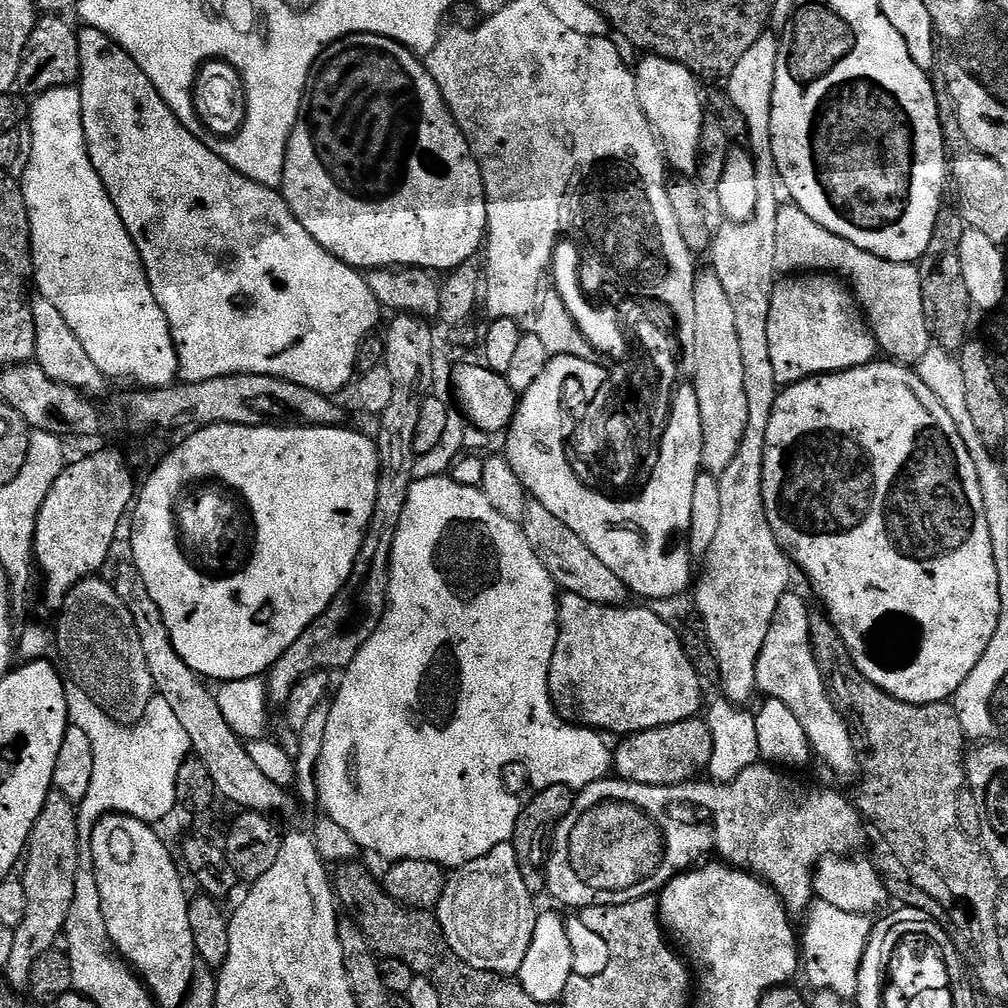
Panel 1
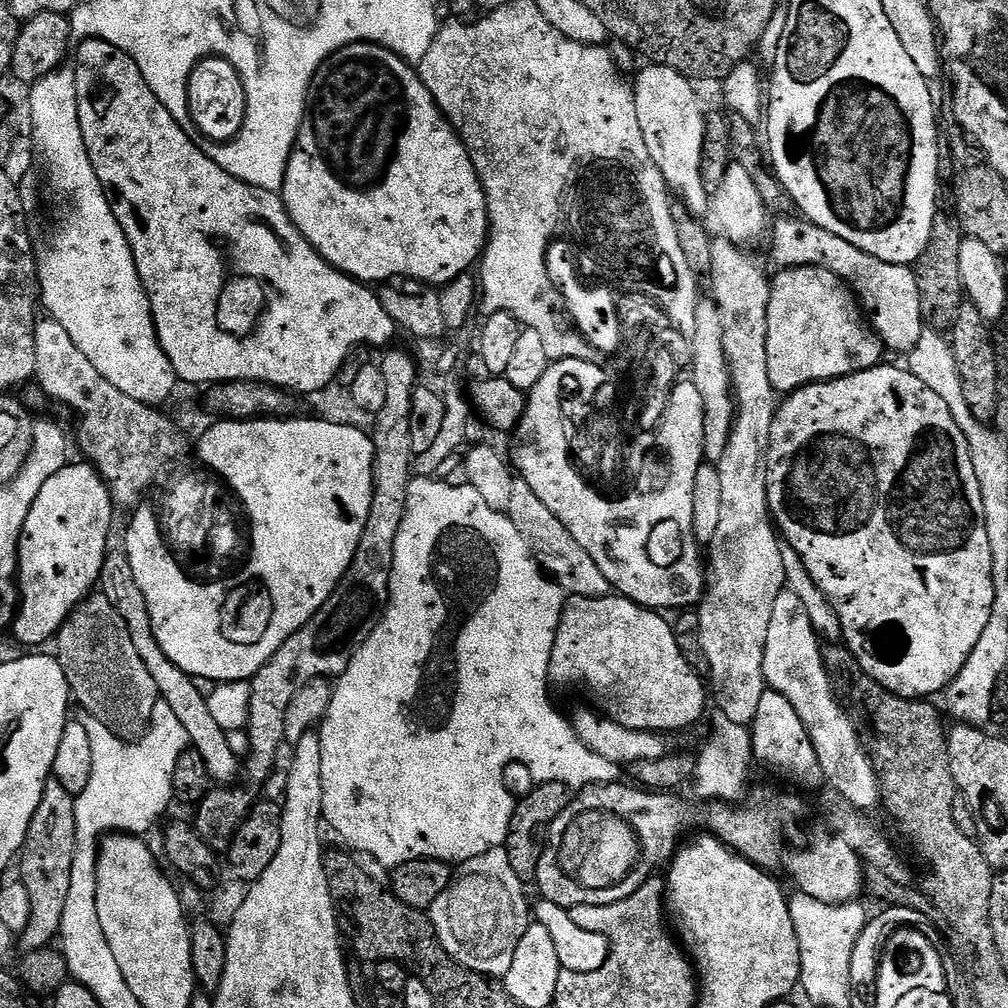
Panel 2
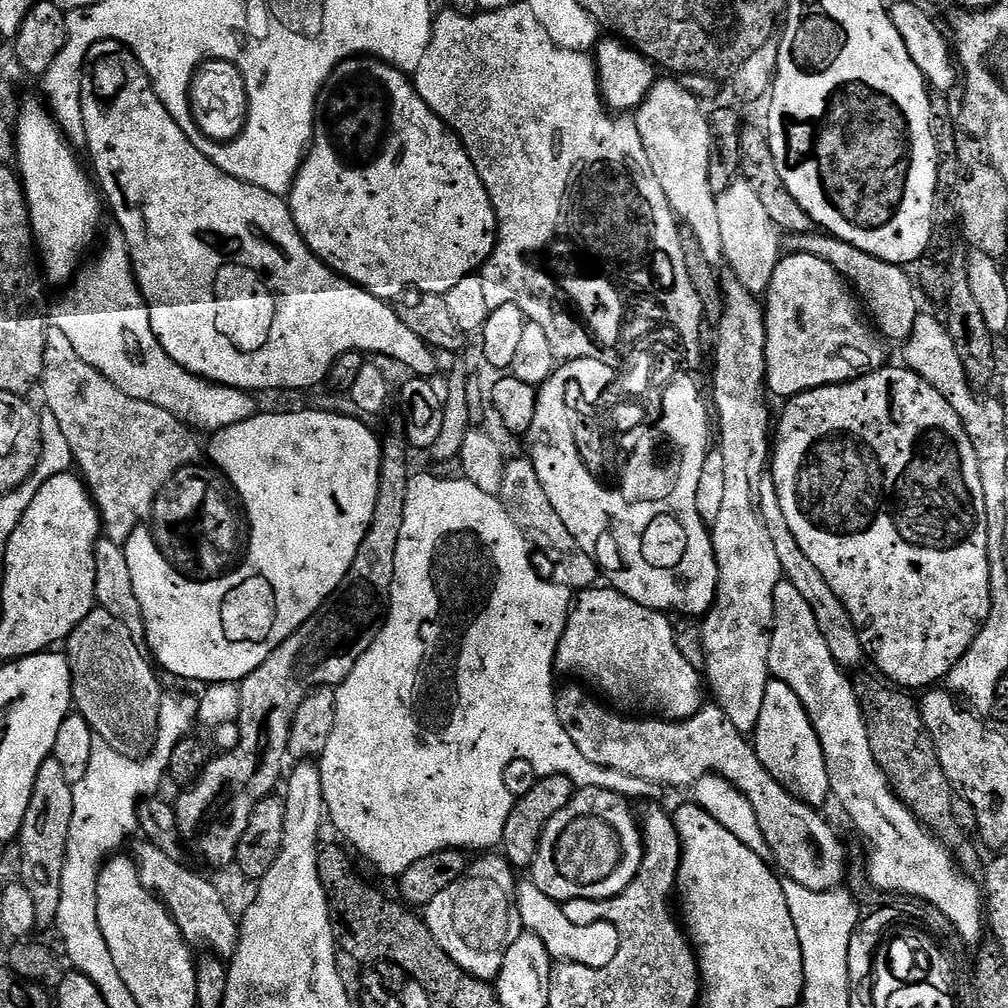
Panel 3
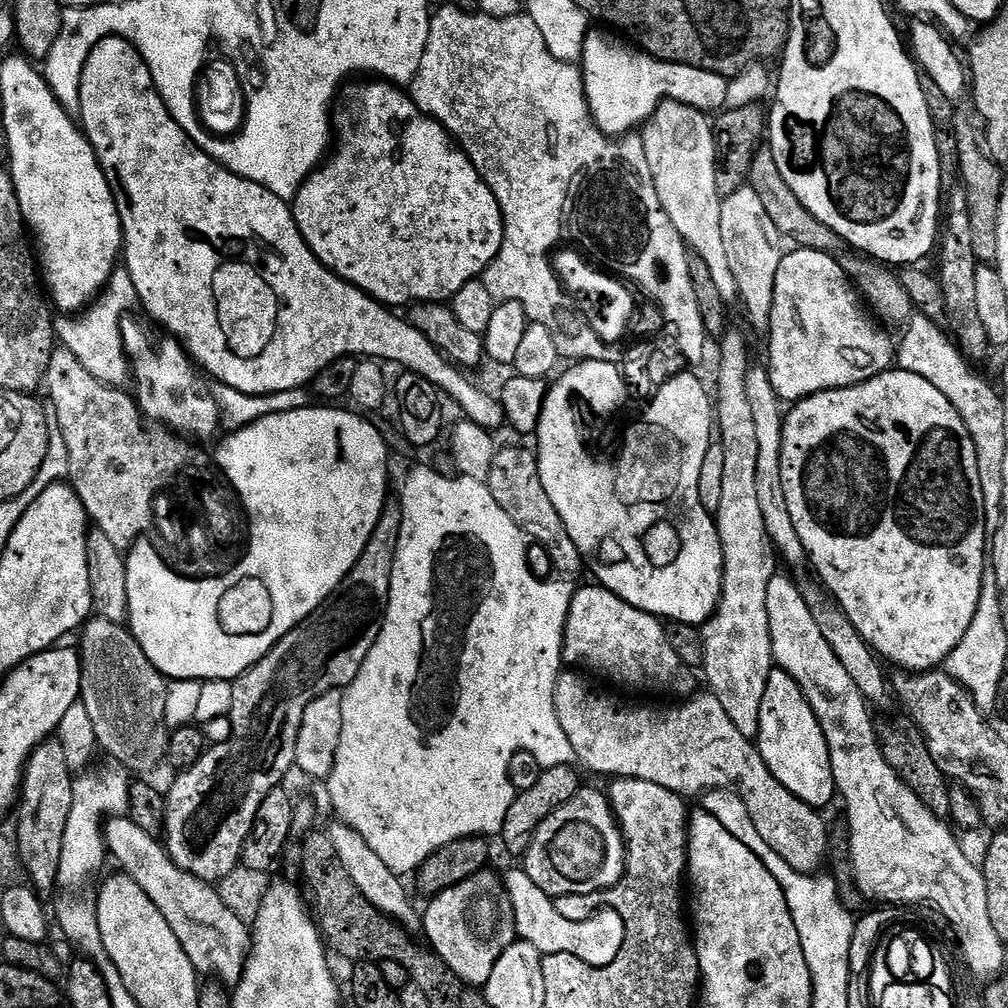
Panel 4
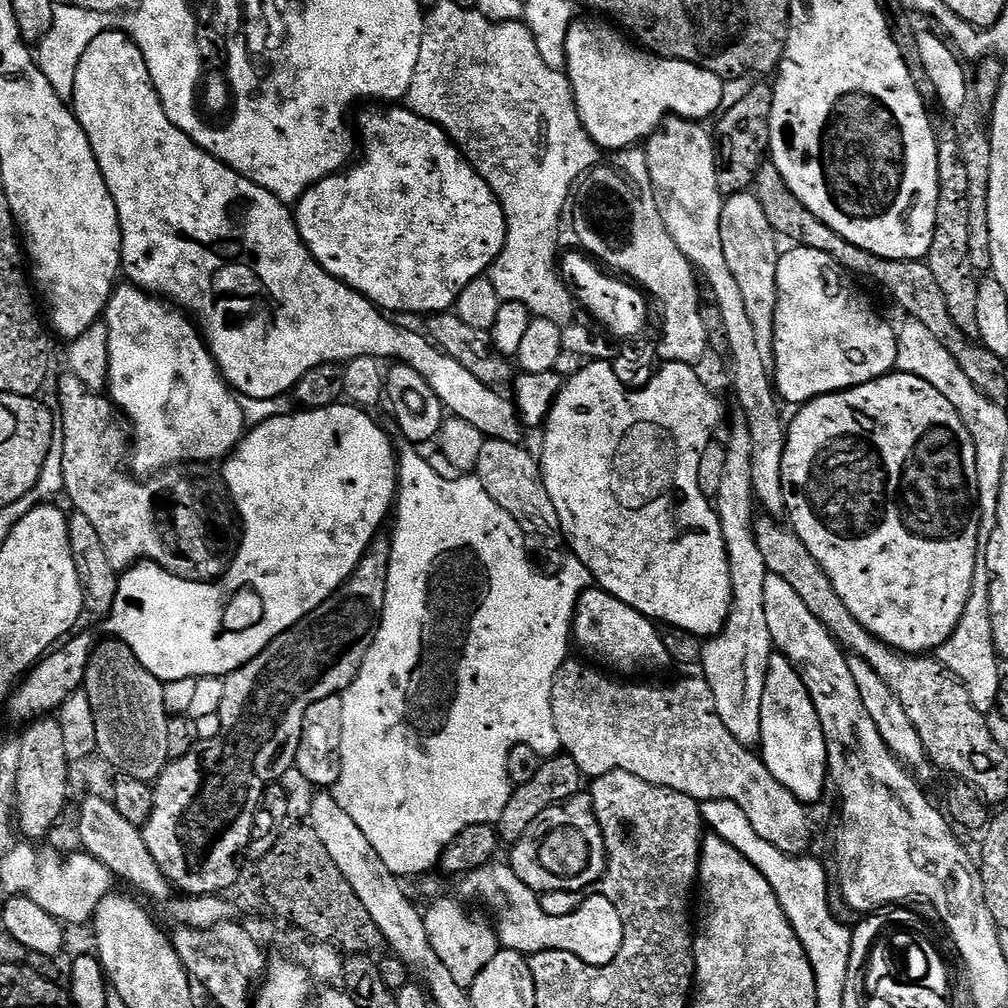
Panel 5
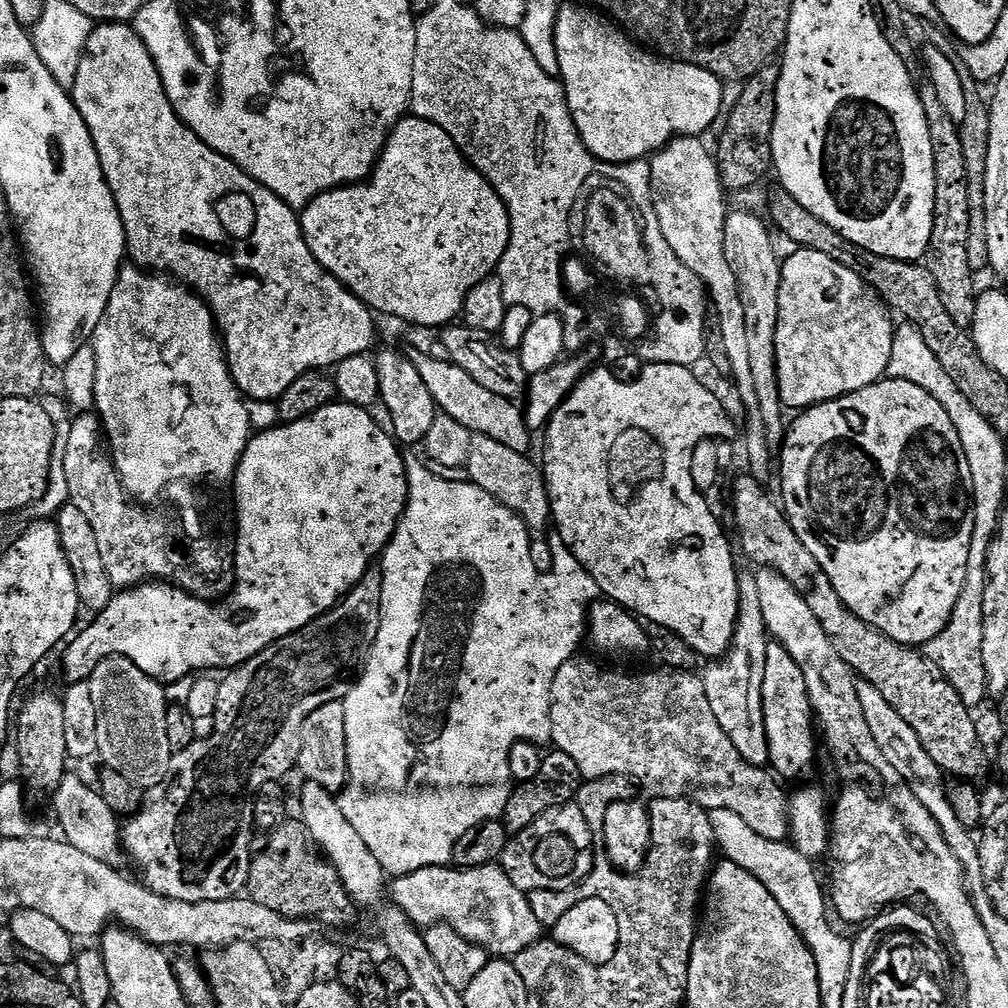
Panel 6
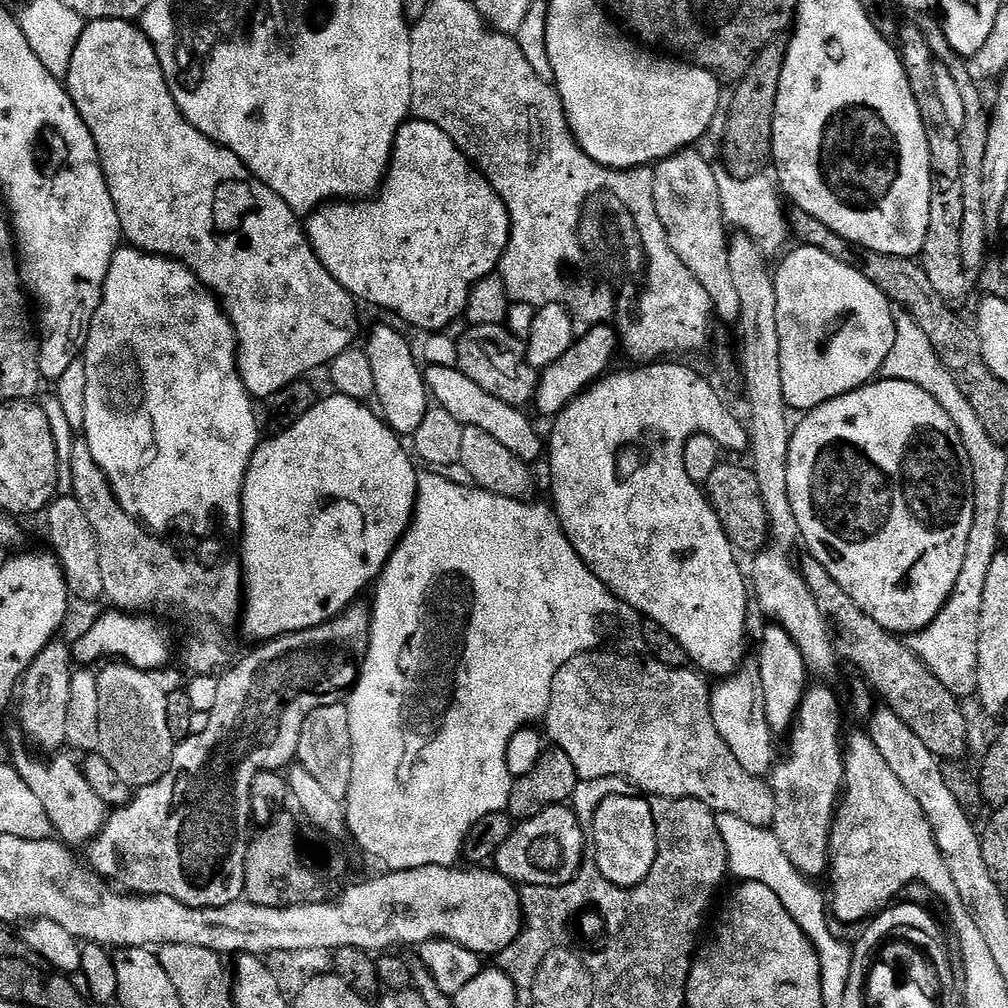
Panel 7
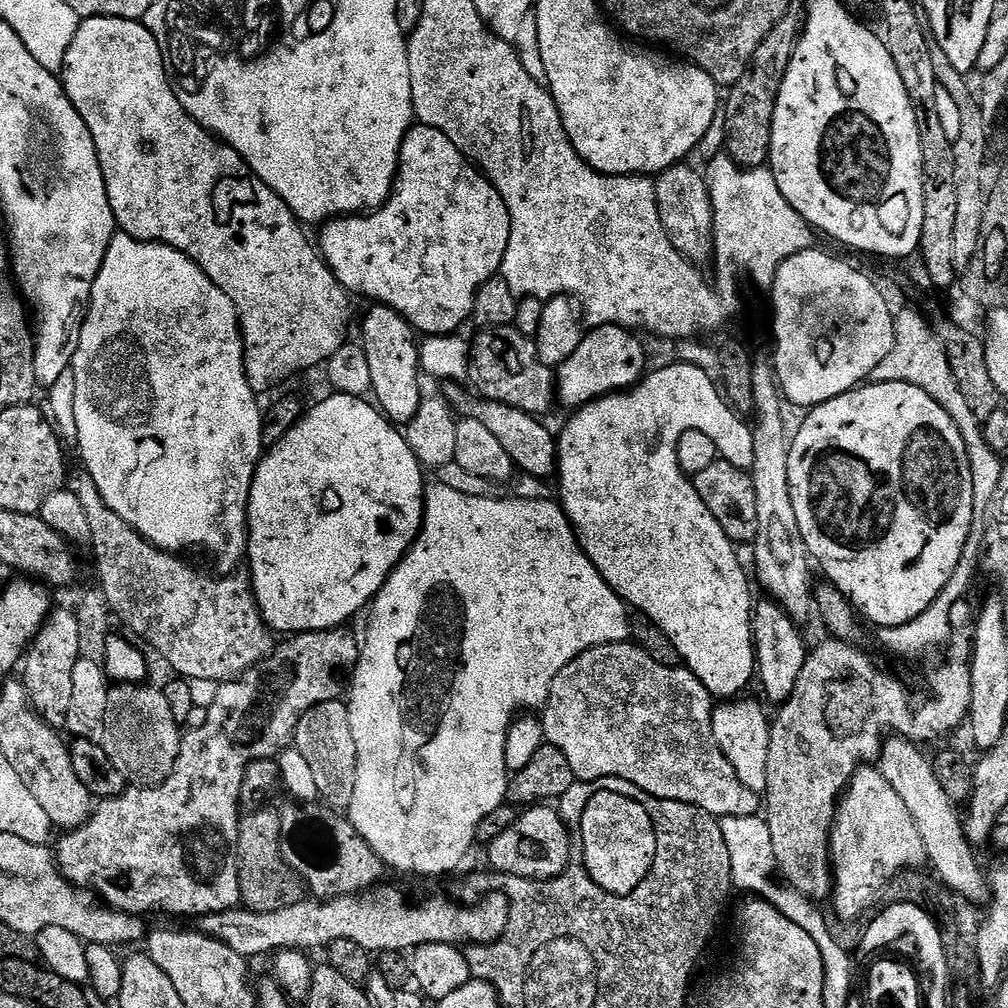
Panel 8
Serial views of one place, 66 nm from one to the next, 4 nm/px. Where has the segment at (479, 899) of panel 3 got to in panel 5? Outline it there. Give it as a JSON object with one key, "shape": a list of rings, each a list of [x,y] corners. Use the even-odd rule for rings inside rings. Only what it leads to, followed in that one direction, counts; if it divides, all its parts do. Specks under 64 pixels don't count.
{"shape":[[[459,899],[456,900],[434,901],[428,912],[426,908],[423,918],[426,934],[430,937],[430,946],[434,946],[434,954],[442,958],[442,963],[446,965],[446,970],[450,970],[454,982],[468,990],[471,989],[474,978],[482,974],[484,967],[490,963],[490,958],[494,958],[494,954],[501,951],[501,947],[495,927],[487,919],[484,921],[471,916],[463,908],[465,905]]]}

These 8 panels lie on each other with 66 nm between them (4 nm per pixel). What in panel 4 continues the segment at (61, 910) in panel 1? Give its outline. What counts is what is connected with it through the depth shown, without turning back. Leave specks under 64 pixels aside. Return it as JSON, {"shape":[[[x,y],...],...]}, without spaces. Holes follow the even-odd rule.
{"shape":[[[49,738],[37,745],[24,765],[24,778],[18,793],[18,846],[23,871],[32,881],[37,893],[45,894],[57,887],[58,866],[62,854],[62,838],[66,830],[66,818],[74,806],[73,769],[66,762],[59,739]]]}

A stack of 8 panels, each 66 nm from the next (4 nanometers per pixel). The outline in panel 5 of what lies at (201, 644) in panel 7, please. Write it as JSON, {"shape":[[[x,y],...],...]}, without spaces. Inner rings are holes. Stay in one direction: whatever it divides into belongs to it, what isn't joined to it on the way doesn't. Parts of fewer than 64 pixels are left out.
{"shape":[[[65,374],[60,380],[58,432],[61,437],[64,435],[64,441],[58,444],[62,450],[63,495],[68,496],[75,511],[86,514],[93,524],[98,538],[102,538],[102,547],[106,549],[110,566],[114,566],[117,574],[123,574],[135,564],[156,562],[162,558],[162,538],[158,536],[156,525],[156,489],[130,471],[130,432],[116,405],[107,395],[91,392],[78,377]]]}

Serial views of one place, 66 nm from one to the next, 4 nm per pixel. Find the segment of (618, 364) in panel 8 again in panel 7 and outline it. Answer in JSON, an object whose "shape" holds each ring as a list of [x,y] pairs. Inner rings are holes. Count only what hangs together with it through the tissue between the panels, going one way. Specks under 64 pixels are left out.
{"shape":[[[600,324],[583,333],[576,343],[570,346],[570,350],[566,350],[566,354],[558,358],[558,362],[546,366],[539,373],[534,408],[542,415],[548,416],[547,418],[554,418],[562,410],[566,410],[566,406],[570,406],[574,398],[578,398],[596,381],[609,375],[613,367],[612,359],[616,356],[616,348],[618,352],[618,333],[610,324]]]}

